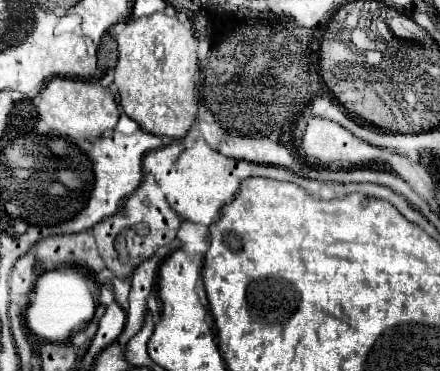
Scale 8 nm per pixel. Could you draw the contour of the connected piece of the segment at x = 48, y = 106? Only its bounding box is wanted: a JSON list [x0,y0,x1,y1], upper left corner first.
[33,77,119,139]

